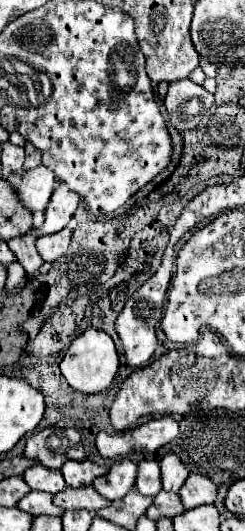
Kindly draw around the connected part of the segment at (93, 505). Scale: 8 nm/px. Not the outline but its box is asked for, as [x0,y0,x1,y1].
[53,487,107,511]

